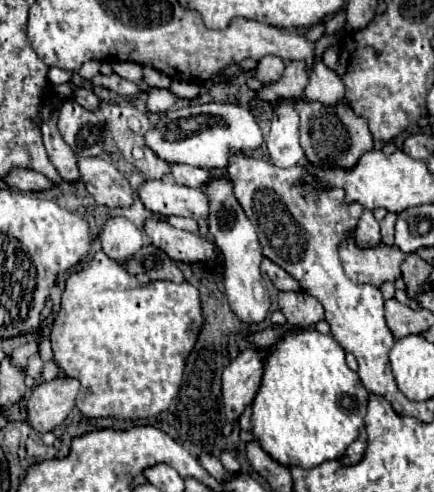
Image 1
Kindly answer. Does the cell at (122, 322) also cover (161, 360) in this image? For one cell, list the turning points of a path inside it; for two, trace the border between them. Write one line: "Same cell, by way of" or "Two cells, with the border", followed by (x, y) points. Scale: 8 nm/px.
Same cell, by way of (148, 351)

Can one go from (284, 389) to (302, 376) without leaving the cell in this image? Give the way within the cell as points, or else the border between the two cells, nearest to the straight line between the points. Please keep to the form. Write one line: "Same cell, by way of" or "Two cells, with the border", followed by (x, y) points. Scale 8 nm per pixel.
Same cell, by way of (293, 381)

